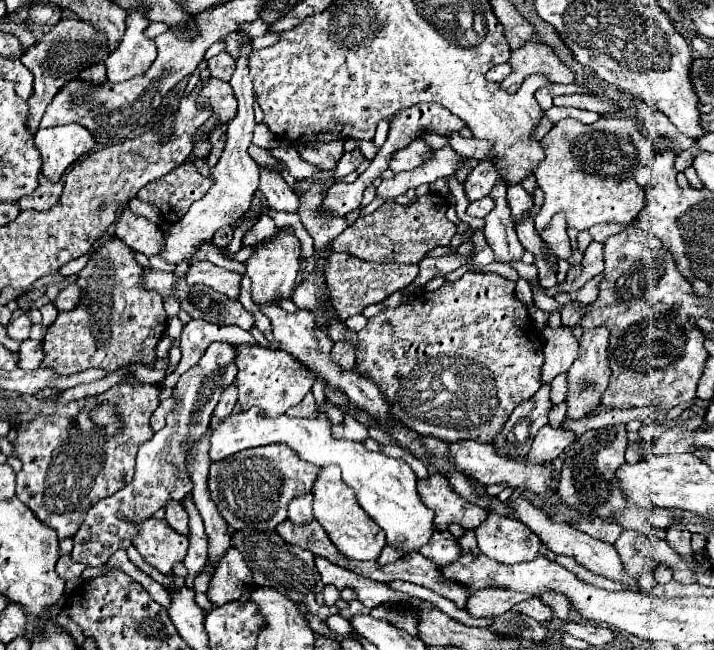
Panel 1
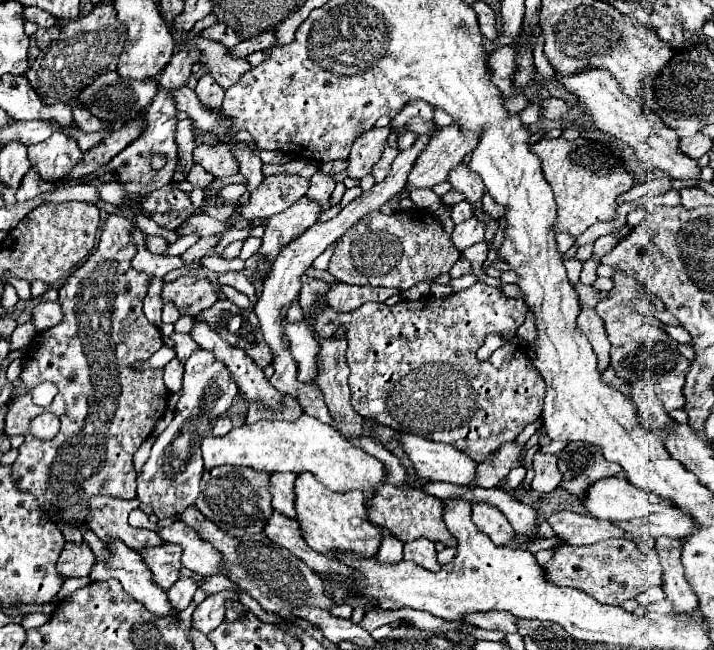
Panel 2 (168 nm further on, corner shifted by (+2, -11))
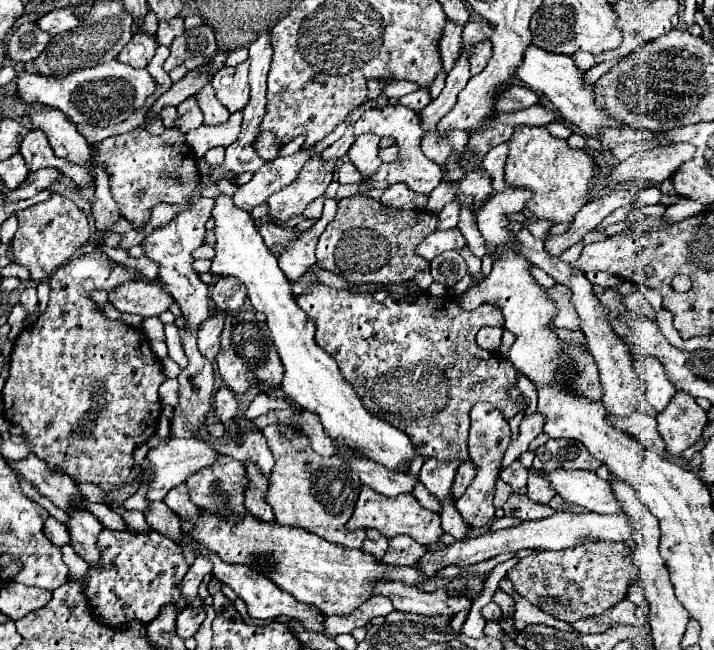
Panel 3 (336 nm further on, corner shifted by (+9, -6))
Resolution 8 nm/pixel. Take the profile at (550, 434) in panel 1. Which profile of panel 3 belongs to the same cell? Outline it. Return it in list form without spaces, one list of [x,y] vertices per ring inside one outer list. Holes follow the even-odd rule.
[[[530,468],[528,470],[528,496],[536,502],[548,504],[548,500],[556,494],[556,490],[552,490],[552,486],[548,484],[548,480],[544,478],[544,472]]]

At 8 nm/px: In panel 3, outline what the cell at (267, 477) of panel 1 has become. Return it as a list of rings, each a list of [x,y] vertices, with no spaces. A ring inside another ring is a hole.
[[[232,456],[220,458],[220,462],[214,462],[212,466],[206,466],[204,470],[198,470],[186,480],[190,500],[204,512],[218,514],[226,518],[226,522],[240,522],[242,516],[246,514],[244,508],[244,490],[248,488],[248,474],[242,462],[234,460]]]

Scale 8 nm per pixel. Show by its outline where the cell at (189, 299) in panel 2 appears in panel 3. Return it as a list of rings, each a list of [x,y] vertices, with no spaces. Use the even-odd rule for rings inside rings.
[[[158,280],[126,282],[126,284],[118,286],[118,290],[110,292],[108,298],[110,298],[112,306],[116,306],[120,312],[140,314],[144,318],[162,314],[174,302],[172,294],[166,292],[164,284]]]

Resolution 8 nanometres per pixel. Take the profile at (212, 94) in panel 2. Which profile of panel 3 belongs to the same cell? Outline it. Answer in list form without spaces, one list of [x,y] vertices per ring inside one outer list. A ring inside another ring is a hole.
[[[190,96],[190,98],[186,98],[180,106],[178,106],[178,114],[180,114],[180,120],[176,122],[176,128],[178,130],[182,130],[184,134],[188,132],[188,130],[194,130],[194,128],[198,128],[200,124],[202,124],[202,110],[200,110],[200,106],[198,106],[198,98],[196,96]]]

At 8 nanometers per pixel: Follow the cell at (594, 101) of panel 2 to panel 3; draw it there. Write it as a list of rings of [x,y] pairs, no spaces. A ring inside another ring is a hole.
[[[528,46],[524,52],[524,62],[520,70],[516,72],[518,78],[532,90],[548,96],[548,100],[560,110],[564,120],[576,124],[588,138],[600,140],[602,138],[602,128],[616,128],[622,130],[624,124],[616,118],[612,118],[608,112],[604,112],[596,102],[594,102],[594,86],[596,84],[586,84],[586,70],[580,70],[574,62],[572,56],[564,54],[552,54],[546,52],[538,46]]]

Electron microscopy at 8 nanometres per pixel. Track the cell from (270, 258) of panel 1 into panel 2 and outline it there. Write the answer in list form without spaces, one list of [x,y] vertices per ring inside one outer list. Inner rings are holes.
[[[307,195],[303,199],[297,199],[297,203],[291,205],[291,209],[281,211],[279,215],[271,215],[265,221],[265,235],[261,249],[245,261],[245,273],[249,277],[257,275],[257,255],[267,255],[267,261],[273,261],[277,253],[297,235],[307,231],[307,227],[317,223],[317,217],[321,213],[321,205],[317,201],[311,201]]]

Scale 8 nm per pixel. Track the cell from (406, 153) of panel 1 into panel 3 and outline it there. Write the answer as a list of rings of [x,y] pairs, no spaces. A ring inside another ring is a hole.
[[[362,134],[360,138],[356,138],[352,148],[348,150],[350,162],[362,172],[362,176],[374,176],[382,164],[378,156],[380,152],[378,142],[380,142],[380,136],[376,134]]]

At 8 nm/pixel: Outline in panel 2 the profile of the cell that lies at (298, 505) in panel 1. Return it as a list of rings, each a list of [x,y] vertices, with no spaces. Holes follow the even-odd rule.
[[[271,473],[271,505],[279,513],[295,519],[295,485],[297,475],[295,473]]]

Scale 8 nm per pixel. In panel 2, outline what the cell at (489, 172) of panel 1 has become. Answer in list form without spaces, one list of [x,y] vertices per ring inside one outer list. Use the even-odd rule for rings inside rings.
[[[467,201],[457,203],[457,205],[453,207],[453,211],[451,211],[453,223],[463,223],[465,219],[471,219],[471,217],[473,217],[473,209],[471,209],[471,205],[469,205]]]

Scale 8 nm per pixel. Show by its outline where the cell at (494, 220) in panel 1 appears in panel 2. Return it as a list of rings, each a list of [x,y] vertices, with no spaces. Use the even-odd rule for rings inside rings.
[[[459,163],[459,167],[455,167],[455,171],[451,171],[451,177],[447,181],[453,185],[453,189],[465,193],[469,203],[477,205],[477,213],[483,221],[491,221],[491,217],[487,217],[487,213],[481,211],[481,195],[487,189],[483,187],[483,181],[479,179],[479,175],[475,175],[465,163]]]

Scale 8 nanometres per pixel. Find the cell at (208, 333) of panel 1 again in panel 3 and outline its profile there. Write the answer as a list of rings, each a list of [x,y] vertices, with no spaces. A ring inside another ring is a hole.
[[[144,318],[142,328],[144,328],[144,332],[148,334],[150,340],[166,340],[164,326],[162,326],[162,322],[158,318]]]

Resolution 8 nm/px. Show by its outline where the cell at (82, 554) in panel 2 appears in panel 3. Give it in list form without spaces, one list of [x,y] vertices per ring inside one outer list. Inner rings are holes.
[[[52,516],[44,522],[44,536],[46,536],[54,546],[58,546],[58,548],[62,548],[62,546],[66,546],[66,544],[72,544],[68,528],[66,528],[62,522],[54,520]]]

